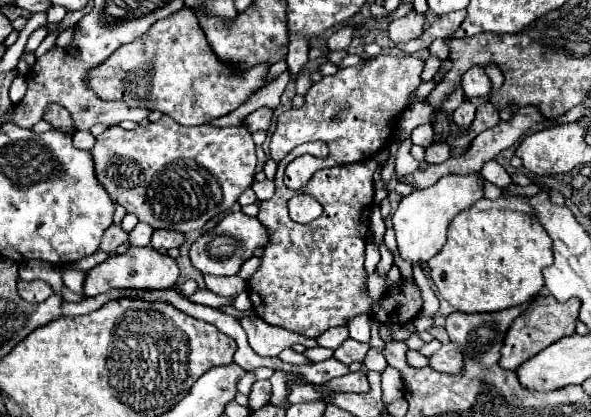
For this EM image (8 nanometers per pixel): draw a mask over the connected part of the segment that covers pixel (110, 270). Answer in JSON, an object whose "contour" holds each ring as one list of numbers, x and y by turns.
{"contour":[[130,247,126,253,112,255,110,259,106,259,104,263,96,265,94,269,90,269,86,273,84,295,94,297,98,293,106,293,110,289,122,289,122,287,130,287,130,289,168,289,168,287,176,285,178,273,180,273,178,265,172,257,162,255,152,247]]}

